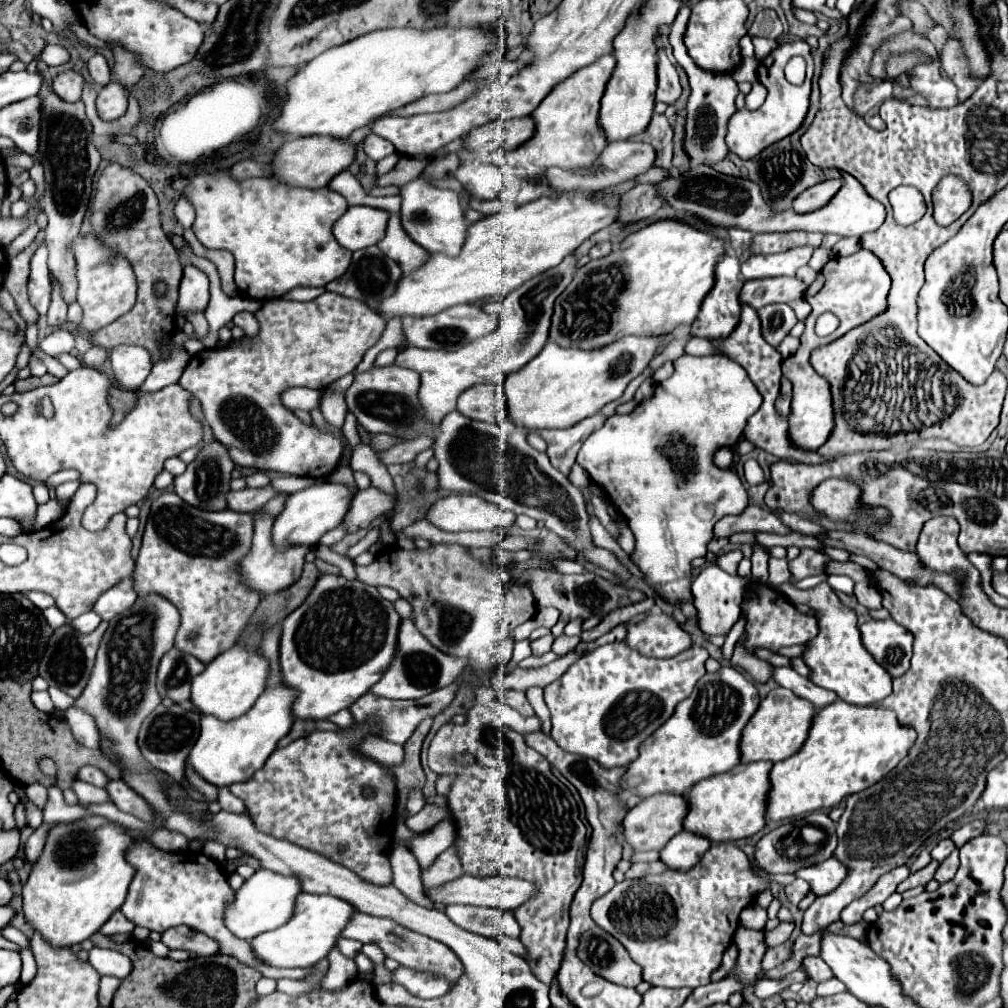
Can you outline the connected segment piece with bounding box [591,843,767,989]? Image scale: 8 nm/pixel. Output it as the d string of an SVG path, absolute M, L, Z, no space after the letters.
M717 843L717 845L711 845L711 849L703 855L703 859L701 859L695 867L691 867L687 873L683 873L683 871L671 871L671 869L669 869L669 871L665 871L665 873L661 873L661 875L645 875L645 877L641 877L641 879L625 879L625 881L617 883L607 895L603 895L601 899L597 899L597 901L593 903L593 907L591 907L591 917L593 917L593 921L595 921L601 929L605 929L607 933L611 933L611 935L627 949L629 957L641 967L643 981L647 981L647 983L653 985L653 987L669 987L669 989L675 989L675 987L689 987L689 989L695 989L695 987L699 987L699 985L711 983L711 973L721 965L721 957L723 957L725 949L731 945L731 937L733 937L733 933L735 933L735 929L737 929L737 925L739 925L739 913L751 903L751 899L753 899L753 895L755 895L757 891L765 889L765 885L767 885L767 881L759 879L759 877L751 871L745 853L743 853L739 847L735 847L733 843Z

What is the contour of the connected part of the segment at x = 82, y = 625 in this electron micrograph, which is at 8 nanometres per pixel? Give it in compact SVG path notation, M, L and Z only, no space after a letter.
M87 611L87 613L79 615L77 619L73 619L71 621L71 627L77 633L91 633L93 629L97 629L99 623L101 623L101 617L97 617L97 613L93 613L93 611Z

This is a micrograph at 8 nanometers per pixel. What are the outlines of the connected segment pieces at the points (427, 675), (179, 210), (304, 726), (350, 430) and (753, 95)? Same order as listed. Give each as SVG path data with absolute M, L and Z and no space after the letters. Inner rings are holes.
M403 621L399 629L399 645L397 645L397 655L385 675L381 677L379 683L371 687L373 695L387 697L387 699L419 699L425 697L427 693L447 687L453 681L457 681L463 671L467 669L467 661L451 657L439 649L435 649L413 625L413 621Z
M181 197L181 199L176 202L174 207L174 214L184 229L191 227L196 216L193 205L191 205L191 203L189 203L185 197Z
M297 719L291 727L291 731L277 743L277 747L285 747L289 745L291 741L303 737L303 735L309 735L313 731L337 731L337 725L331 723L331 721L301 721Z
M347 413L347 419L345 419L345 425L343 425L343 431L345 431L345 437L347 437L347 441L349 441L351 449L359 443L359 435L357 435L355 423L357 423L355 415L353 415L353 413Z
M755 81L755 83L753 83L753 89L745 95L745 107L747 107L749 111L759 109L759 107L763 105L766 95L767 91L765 91L765 87L763 87L759 81Z

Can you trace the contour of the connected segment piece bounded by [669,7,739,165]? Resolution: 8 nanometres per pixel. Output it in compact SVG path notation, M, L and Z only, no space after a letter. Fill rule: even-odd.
M683 7L677 15L677 19L673 21L671 27L671 45L673 45L673 53L677 63L685 69L687 77L689 77L689 85L691 85L691 95L687 97L687 121L685 121L685 153L689 155L689 161L693 165L715 165L719 161L723 161L723 157L727 157L729 149L725 143L725 133L727 133L727 123L731 119L731 115L737 111L735 107L735 97L739 93L737 83L733 81L731 75L717 75L717 73L707 73L703 69L699 69L691 57L687 55L687 49L683 45L683 33L685 33L685 25L689 19L691 9Z

